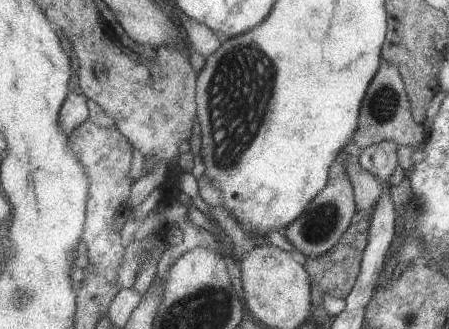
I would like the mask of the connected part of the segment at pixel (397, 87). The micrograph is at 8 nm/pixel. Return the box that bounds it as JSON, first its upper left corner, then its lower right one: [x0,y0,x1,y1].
[353,59,427,150]

